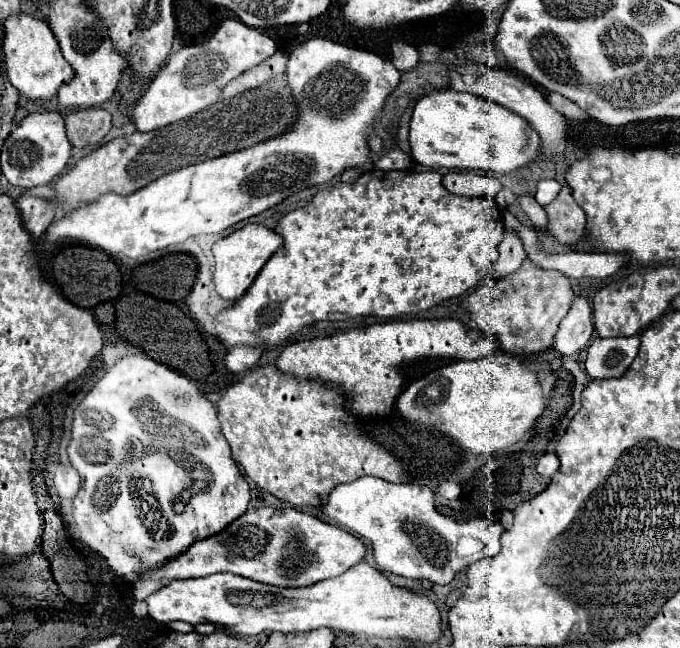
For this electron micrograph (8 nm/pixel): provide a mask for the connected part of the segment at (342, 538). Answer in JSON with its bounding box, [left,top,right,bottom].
[143,506,365,588]

